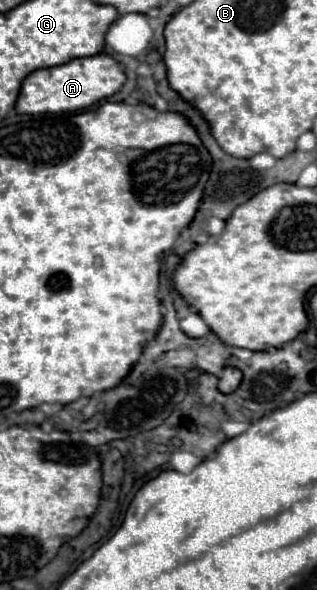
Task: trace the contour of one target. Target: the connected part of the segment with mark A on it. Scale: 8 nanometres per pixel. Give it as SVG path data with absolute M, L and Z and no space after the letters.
M98 53L84 59L72 59L64 65L32 71L20 87L16 99L16 113L40 115L40 113L74 113L92 107L94 103L112 97L124 85L126 75L120 65L106 53Z

